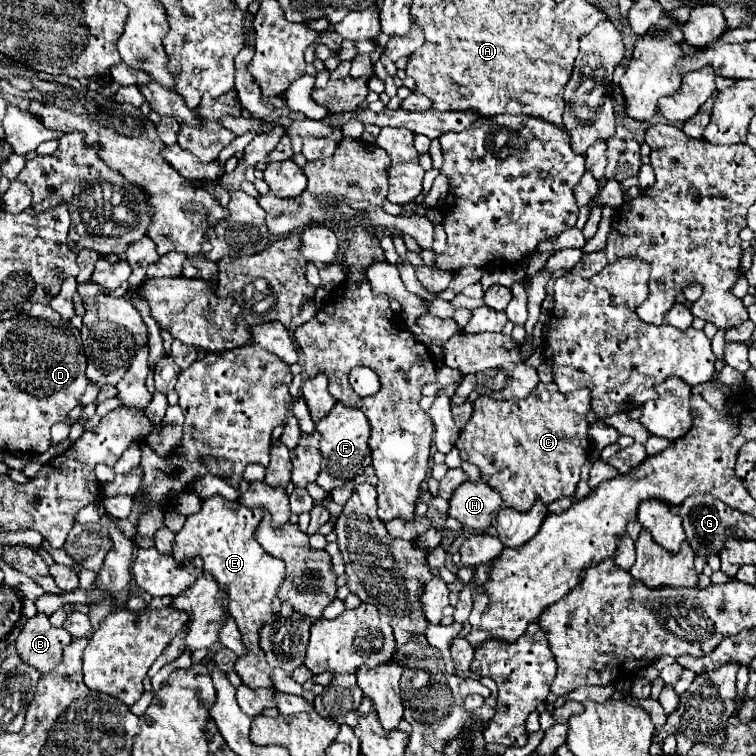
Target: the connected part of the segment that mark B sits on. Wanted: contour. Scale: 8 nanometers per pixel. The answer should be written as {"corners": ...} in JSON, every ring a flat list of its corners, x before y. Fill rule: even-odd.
{"corners":[[36,614,30,618,16,638,18,656,30,666,38,668,42,674,48,674,60,658,64,646,72,642,72,636,64,628,54,628,46,614]]}

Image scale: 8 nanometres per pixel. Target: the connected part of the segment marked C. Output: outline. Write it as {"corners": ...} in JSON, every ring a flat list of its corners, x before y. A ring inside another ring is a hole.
{"corners":[[540,382,540,384,532,390,532,394,530,394,528,398,524,398,524,400,492,400,490,396,478,396,476,402,474,402,474,416,472,416,470,422,460,430,460,436,458,436,458,440,456,440,456,448,460,450,460,458,462,458,462,460,468,460,468,462,472,462,474,466,478,466,478,470,480,470,480,474,482,474,482,480,484,480,486,484,490,484,492,488,496,488,496,490,502,494,502,500,504,500,506,506,510,506,510,508,514,508,514,510,520,510,520,512,526,512,526,510,530,510,530,506,532,506,536,500,542,500,544,504,550,504,550,502,554,502,554,500,558,500,558,498,562,498,562,496,572,496,572,494,574,494,576,484,578,484,578,480,580,480,580,468,582,468,582,464,588,460,586,448,590,446,590,442,588,442,588,424,586,424,586,418,584,418,588,410,590,410,590,392,588,392,588,388,580,388,580,390,574,390,574,392,570,392,570,394,562,394,554,382,548,382,548,384,542,384,542,382]]}

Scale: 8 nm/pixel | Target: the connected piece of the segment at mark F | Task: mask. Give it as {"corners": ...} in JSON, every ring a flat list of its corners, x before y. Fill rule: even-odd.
{"corners":[[336,404,334,410,328,414,328,418,322,420,320,424,316,424,316,430,322,434,322,440,320,440,322,472,316,482,322,490,332,492,334,488,340,488,340,486,352,482,356,476,360,476,364,472,366,466,370,466,370,462,372,462,370,448,368,448,370,424,360,410]]}

